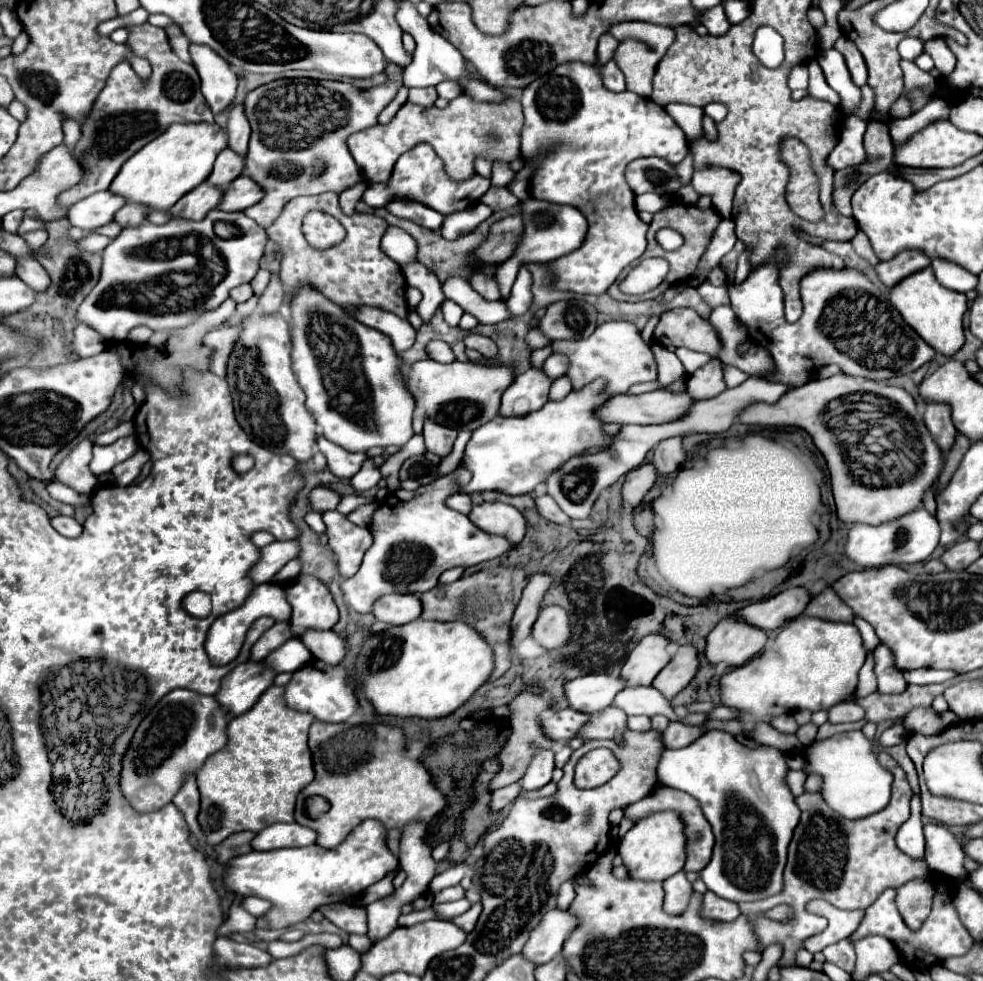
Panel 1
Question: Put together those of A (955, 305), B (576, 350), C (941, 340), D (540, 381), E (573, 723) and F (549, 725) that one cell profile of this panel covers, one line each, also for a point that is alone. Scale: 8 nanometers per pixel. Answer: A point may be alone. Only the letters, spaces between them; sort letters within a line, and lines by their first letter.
A C
B
D
E F

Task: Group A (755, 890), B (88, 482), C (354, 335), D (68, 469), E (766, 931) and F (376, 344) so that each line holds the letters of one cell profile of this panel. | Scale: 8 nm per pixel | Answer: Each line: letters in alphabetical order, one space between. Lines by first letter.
A
B D
C F
E

